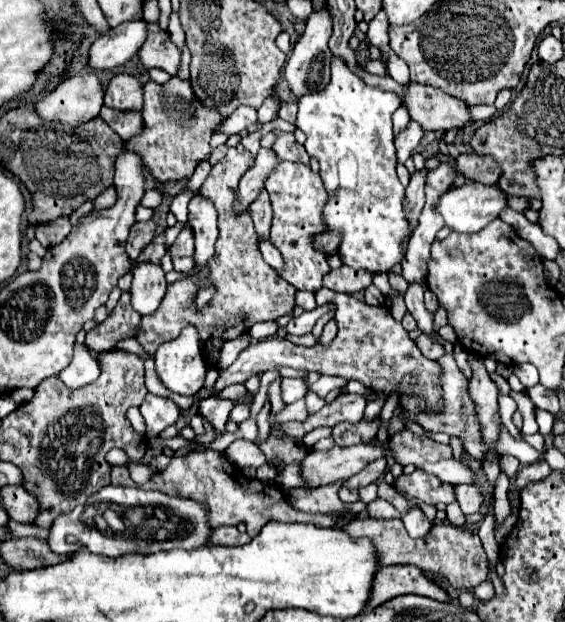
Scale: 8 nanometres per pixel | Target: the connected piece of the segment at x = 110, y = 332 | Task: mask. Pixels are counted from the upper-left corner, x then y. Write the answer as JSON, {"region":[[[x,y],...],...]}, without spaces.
{"region":[[[124,292],[112,316],[86,334],[86,346],[96,352],[112,350],[118,340],[134,336],[134,330],[138,328],[138,324],[140,324],[140,314],[134,314],[130,306],[130,294]]]}

